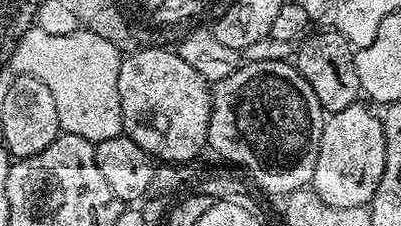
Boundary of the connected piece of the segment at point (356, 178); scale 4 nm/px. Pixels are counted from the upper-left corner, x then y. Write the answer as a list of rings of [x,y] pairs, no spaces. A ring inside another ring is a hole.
[[[358,102],[347,106],[347,110],[332,113],[326,119],[321,131],[319,154],[315,162],[315,174],[311,181],[312,191],[316,192],[323,204],[332,208],[359,208],[368,205],[375,190],[379,186],[379,178],[383,178],[383,162],[385,161],[385,126],[380,115],[368,112]]]

